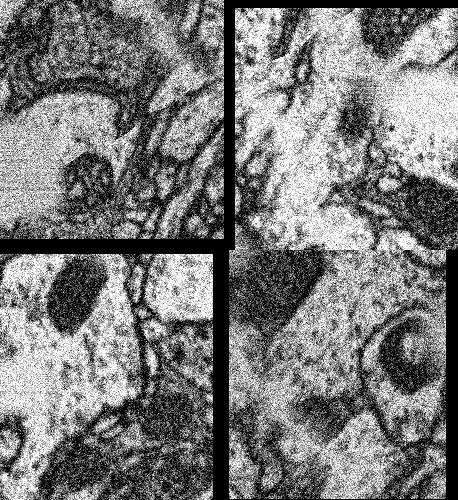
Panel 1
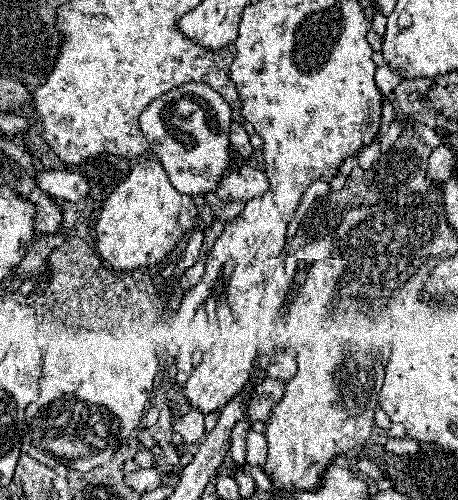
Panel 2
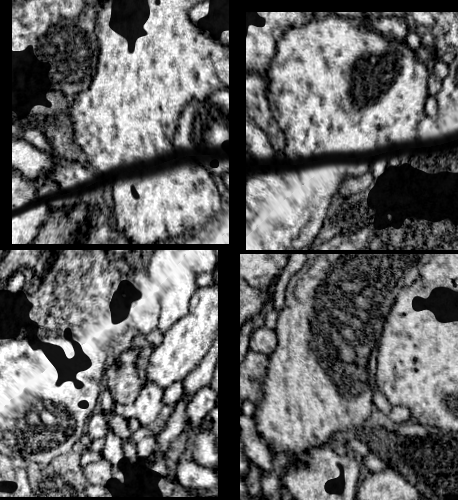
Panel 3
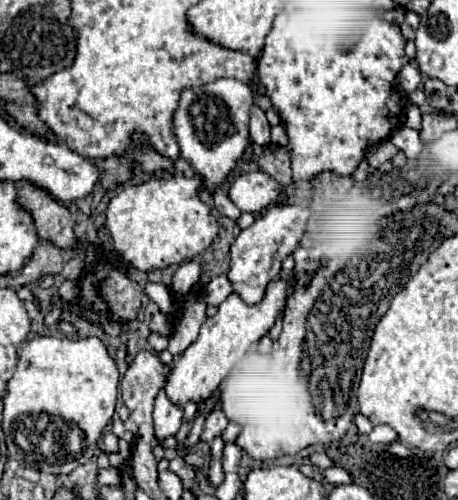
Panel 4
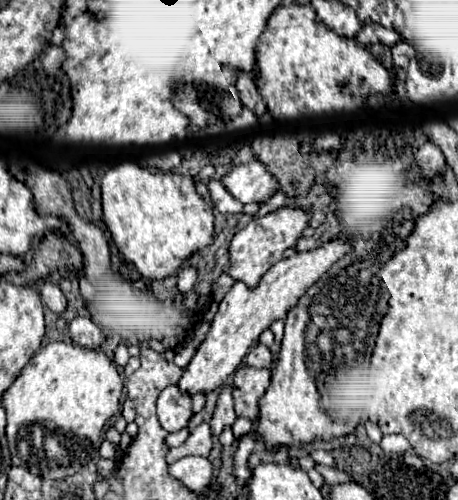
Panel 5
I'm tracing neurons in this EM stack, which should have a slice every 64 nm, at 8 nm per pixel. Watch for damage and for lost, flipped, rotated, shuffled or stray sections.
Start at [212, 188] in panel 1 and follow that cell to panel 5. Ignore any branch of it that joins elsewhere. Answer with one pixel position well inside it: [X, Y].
[224, 416]

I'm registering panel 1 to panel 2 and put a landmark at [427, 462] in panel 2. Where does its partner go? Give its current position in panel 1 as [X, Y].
[424, 199]

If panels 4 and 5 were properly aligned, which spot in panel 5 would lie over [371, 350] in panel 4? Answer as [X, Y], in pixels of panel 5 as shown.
[379, 350]

